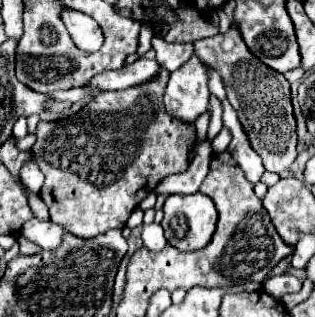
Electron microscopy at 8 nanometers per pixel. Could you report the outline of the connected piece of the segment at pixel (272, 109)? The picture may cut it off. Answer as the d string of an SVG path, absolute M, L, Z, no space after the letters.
M235 27L225 35L195 41L193 49L201 61L221 73L227 99L237 111L253 149L261 155L265 169L273 173L287 171L297 159L297 123L293 115L289 81L255 57Z

